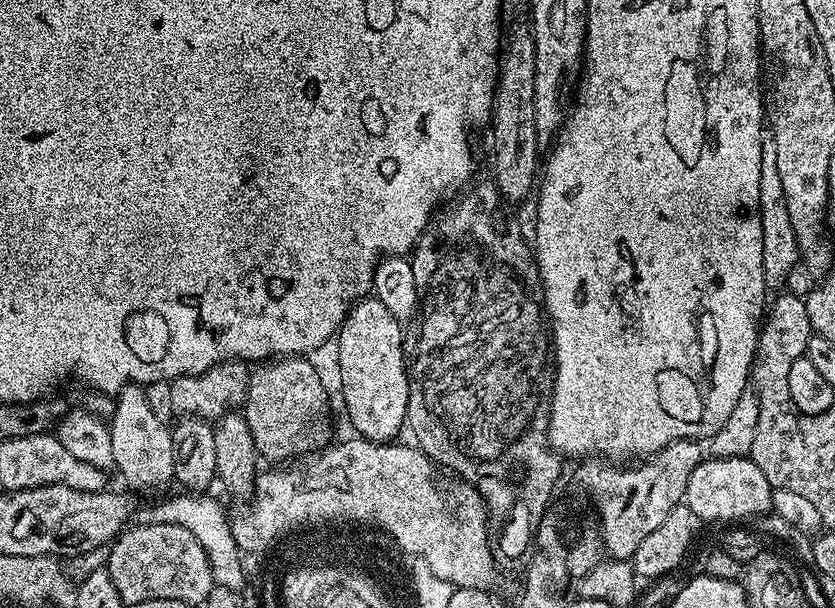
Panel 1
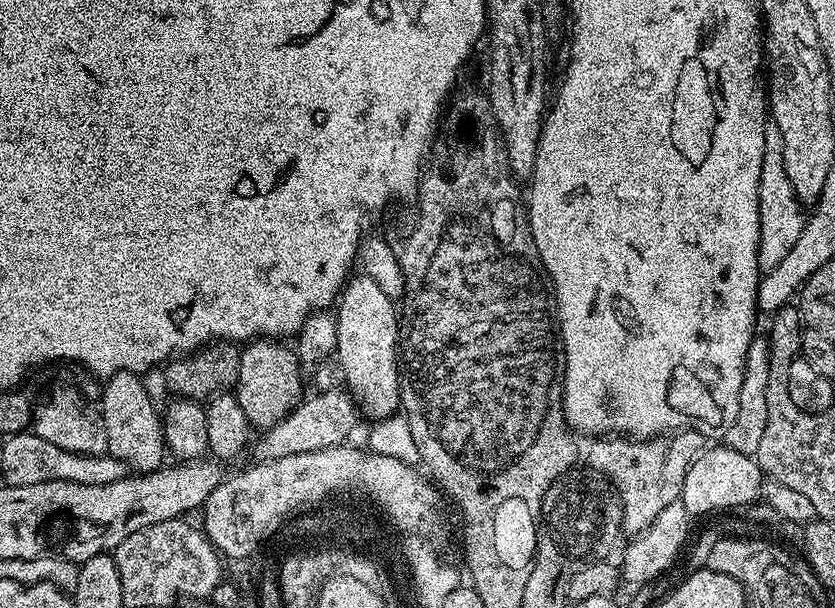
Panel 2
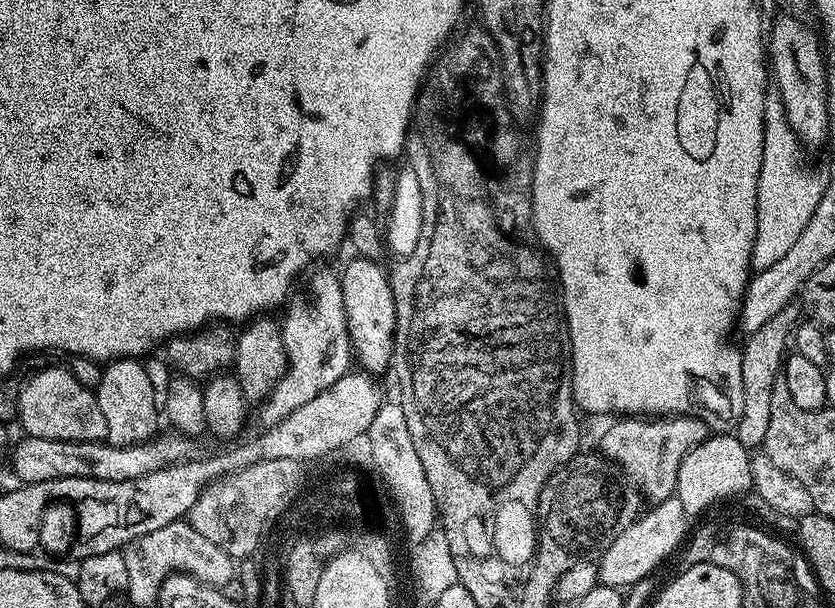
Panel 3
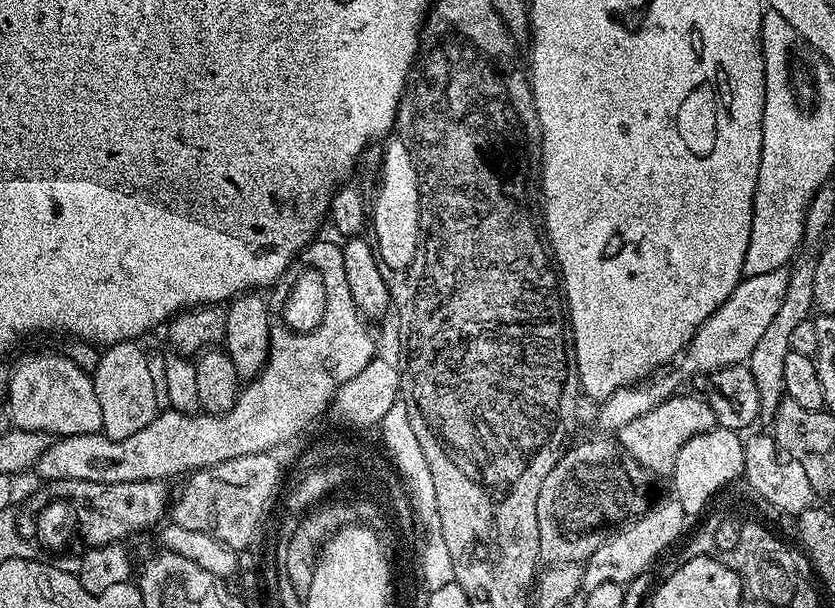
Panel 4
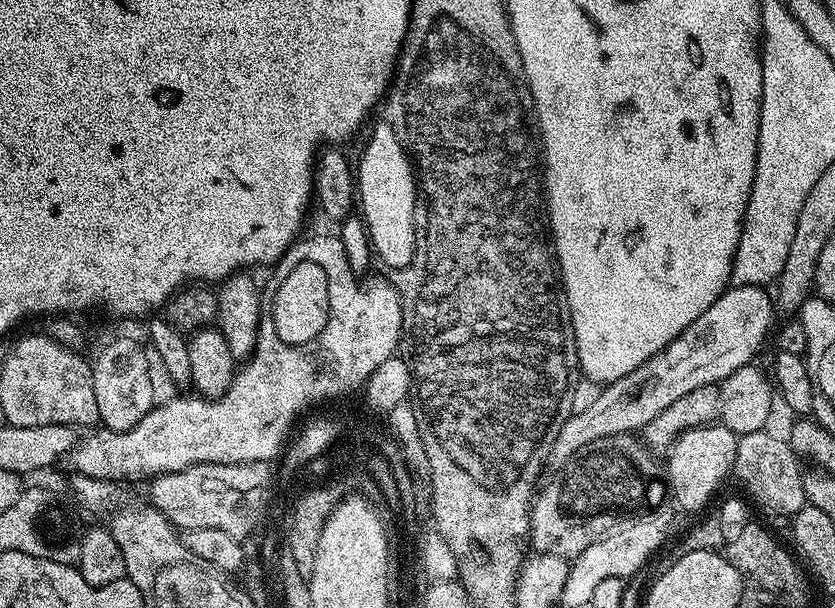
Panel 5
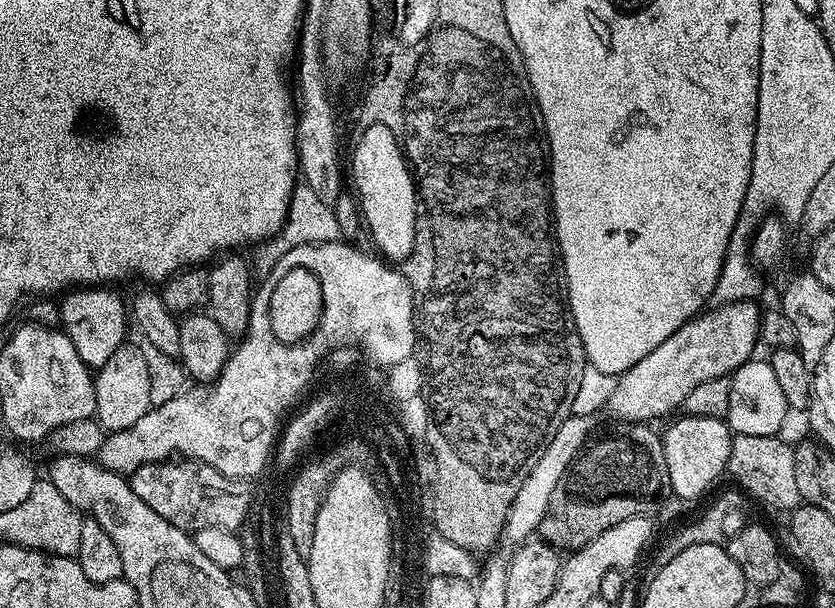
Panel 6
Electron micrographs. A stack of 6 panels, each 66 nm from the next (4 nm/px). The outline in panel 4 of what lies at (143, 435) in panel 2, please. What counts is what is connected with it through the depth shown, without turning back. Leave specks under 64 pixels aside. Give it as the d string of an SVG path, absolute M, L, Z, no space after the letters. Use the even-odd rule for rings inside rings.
M125 342L107 345L101 351L98 370L91 373L94 394L98 394L98 407L102 409L103 435L121 440L130 438L130 434L138 434L142 426L150 426L150 422L158 415L158 405L154 398L154 382L150 379L149 353L139 348L139 343Z

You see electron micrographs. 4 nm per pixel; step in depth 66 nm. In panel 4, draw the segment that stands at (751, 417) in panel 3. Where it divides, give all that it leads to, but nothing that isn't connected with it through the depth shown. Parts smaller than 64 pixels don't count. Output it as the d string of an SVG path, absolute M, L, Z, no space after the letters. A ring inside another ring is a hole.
M801 251L791 261L788 281L786 282L786 294L782 297L782 306L778 306L778 314L770 321L770 326L750 350L746 366L754 378L754 386L758 386L758 402L760 403L759 419L771 422L776 418L778 406L784 399L784 383L782 382L782 370L786 363L786 354L792 351L790 337L792 331L803 320L809 319L814 312L814 270L816 269L817 253Z

